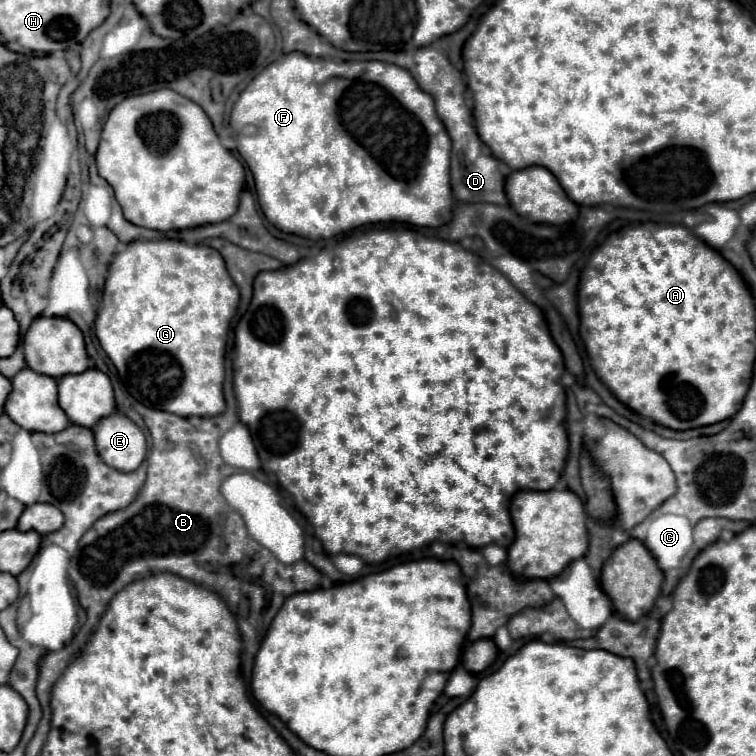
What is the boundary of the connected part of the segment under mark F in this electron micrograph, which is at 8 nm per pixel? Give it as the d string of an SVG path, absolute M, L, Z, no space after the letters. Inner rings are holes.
M289 52L289 54L283 54L279 60L275 60L275 62L271 62L263 72L259 72L249 84L247 84L247 88L241 92L241 96L239 96L239 100L235 102L235 106L233 106L233 110L231 110L231 122L239 122L241 126L237 126L237 130L241 130L243 126L247 126L247 124L253 124L253 126L257 126L257 134L255 136L239 136L237 138L237 152L243 156L243 160L249 164L249 168L251 168L251 172L253 172L253 178L255 178L255 188L257 188L257 196L259 196L259 206L261 206L261 210L263 210L263 214L269 218L269 222L271 224L275 224L279 230L283 230L283 232L291 232L291 234L299 234L299 236L305 236L305 238L311 238L311 240L319 240L319 238L331 238L331 236L337 236L339 232L347 232L347 230L351 230L351 228L357 228L357 226L363 226L363 224L369 224L369 222L389 222L389 220L397 220L397 222L409 222L409 224L415 224L415 226L431 226L431 228L437 228L437 226L443 226L443 224L447 224L449 220L451 220L451 212L453 212L453 194L451 194L451 184L449 184L449 152L451 152L451 140L449 140L449 136L447 136L447 130L445 130L445 126L443 126L443 122L439 120L439 116L435 114L435 102L433 102L433 98L429 96L429 94L425 94L419 86L417 86L417 82L413 80L413 76L407 72L407 70L403 70L403 68L399 68L399 66L395 66L395 64L385 64L385 62L343 62L343 64L335 64L333 60L323 60L323 58L311 58L311 56L307 56L307 54L303 54L303 52ZM343 80L351 80L351 86L345 90L345 94L341 96L341 86L345 86L345 82Z

